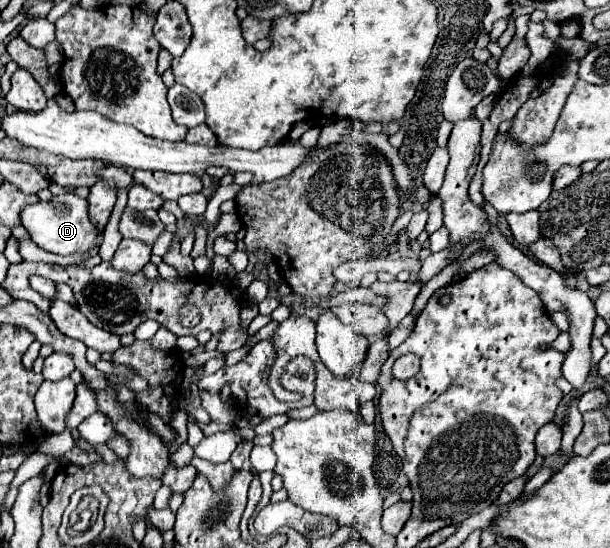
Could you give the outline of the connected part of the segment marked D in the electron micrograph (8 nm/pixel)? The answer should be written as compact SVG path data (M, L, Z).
M59 194L51 202L37 202L33 206L25 206L25 210L21 212L21 220L25 230L31 234L31 240L53 254L85 254L99 246L101 232L89 218L87 200L79 198L77 194Z

